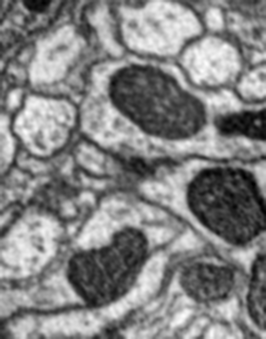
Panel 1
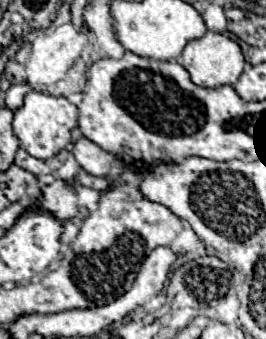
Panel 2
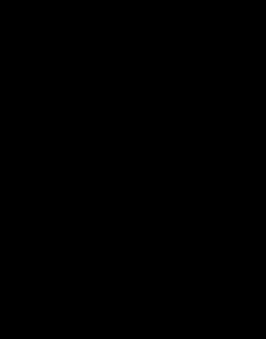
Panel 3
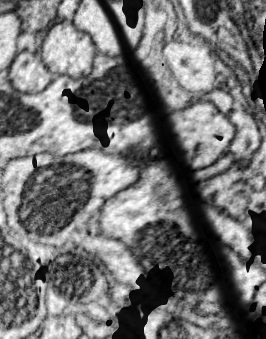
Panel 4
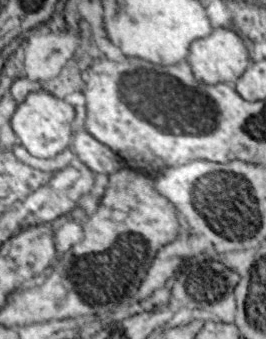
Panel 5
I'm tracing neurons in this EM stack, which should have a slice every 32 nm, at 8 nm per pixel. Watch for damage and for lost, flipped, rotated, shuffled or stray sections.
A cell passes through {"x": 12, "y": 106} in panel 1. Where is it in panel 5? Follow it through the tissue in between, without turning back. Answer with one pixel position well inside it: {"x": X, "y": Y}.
{"x": 23, "y": 87}

